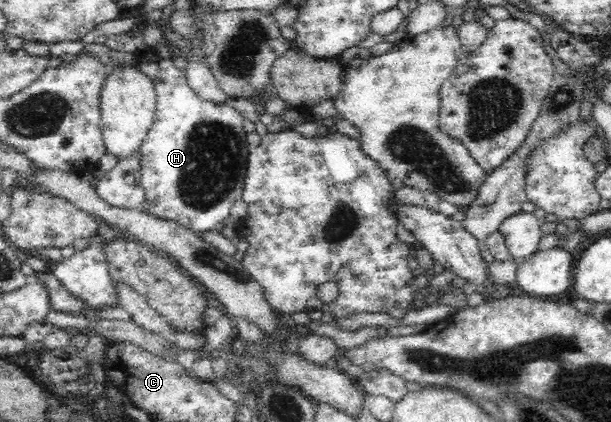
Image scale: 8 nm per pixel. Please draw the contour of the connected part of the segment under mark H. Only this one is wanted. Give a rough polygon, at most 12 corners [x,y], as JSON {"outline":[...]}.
{"outline":[[138,59],[157,104],[144,213],[208,232],[230,217],[247,131],[171,59]]}

